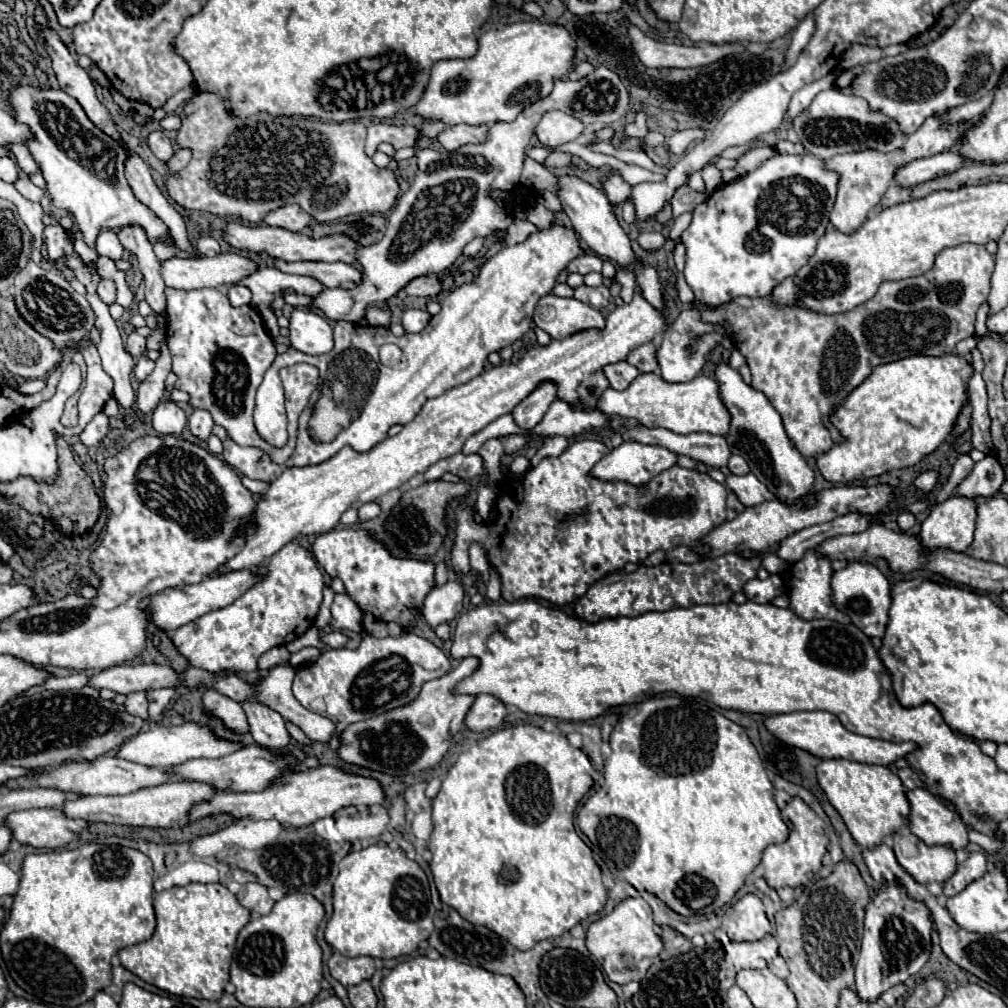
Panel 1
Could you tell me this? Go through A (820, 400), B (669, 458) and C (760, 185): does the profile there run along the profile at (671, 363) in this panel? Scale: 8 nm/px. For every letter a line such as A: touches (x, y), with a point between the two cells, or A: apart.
A: touches (715, 321)
B: apart
C: touches (707, 303)

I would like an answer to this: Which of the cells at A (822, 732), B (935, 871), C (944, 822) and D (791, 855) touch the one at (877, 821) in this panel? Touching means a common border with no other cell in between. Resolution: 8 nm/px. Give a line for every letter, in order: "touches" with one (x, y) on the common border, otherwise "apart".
A: touches (857, 761)
B: touches (899, 830)
C: touches (910, 808)
D: apart

